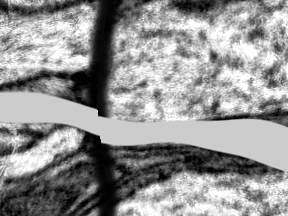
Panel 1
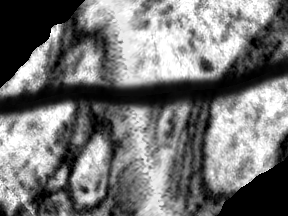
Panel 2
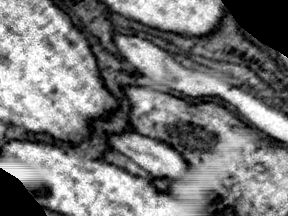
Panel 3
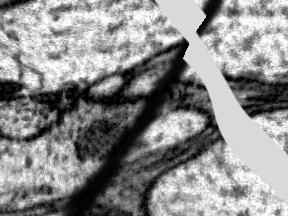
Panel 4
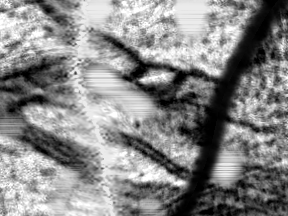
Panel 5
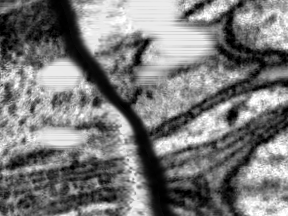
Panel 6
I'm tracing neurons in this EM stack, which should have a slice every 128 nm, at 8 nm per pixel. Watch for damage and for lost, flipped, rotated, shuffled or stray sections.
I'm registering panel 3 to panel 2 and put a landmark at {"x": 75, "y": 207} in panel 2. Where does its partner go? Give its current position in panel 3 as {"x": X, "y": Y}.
{"x": 232, "y": 197}

